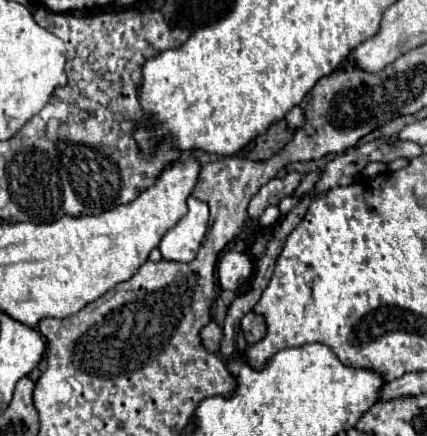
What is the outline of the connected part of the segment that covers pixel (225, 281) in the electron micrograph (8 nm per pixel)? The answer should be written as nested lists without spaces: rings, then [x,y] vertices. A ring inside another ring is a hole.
[[[229,250],[219,258],[217,280],[223,290],[239,290],[255,272],[255,262],[245,252]]]

